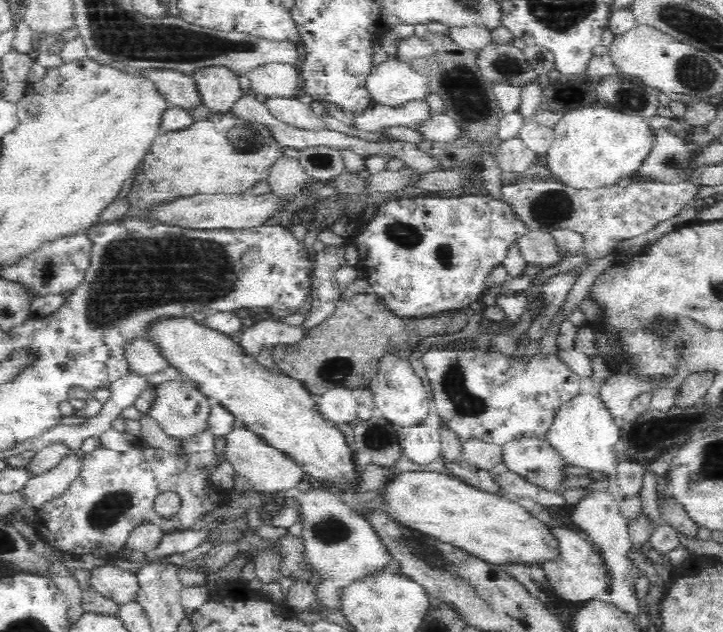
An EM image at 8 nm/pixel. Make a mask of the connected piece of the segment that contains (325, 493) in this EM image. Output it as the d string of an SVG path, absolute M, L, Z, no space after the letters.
M294 487L282 492L281 496L292 496L300 502L303 527L301 537L306 545L305 559L307 564L311 564L319 572L317 577L310 580L317 586L315 602L338 611L338 599L335 594L340 588L370 575L374 570L392 561L387 548L364 516L346 504L338 494L326 488L301 491Z

